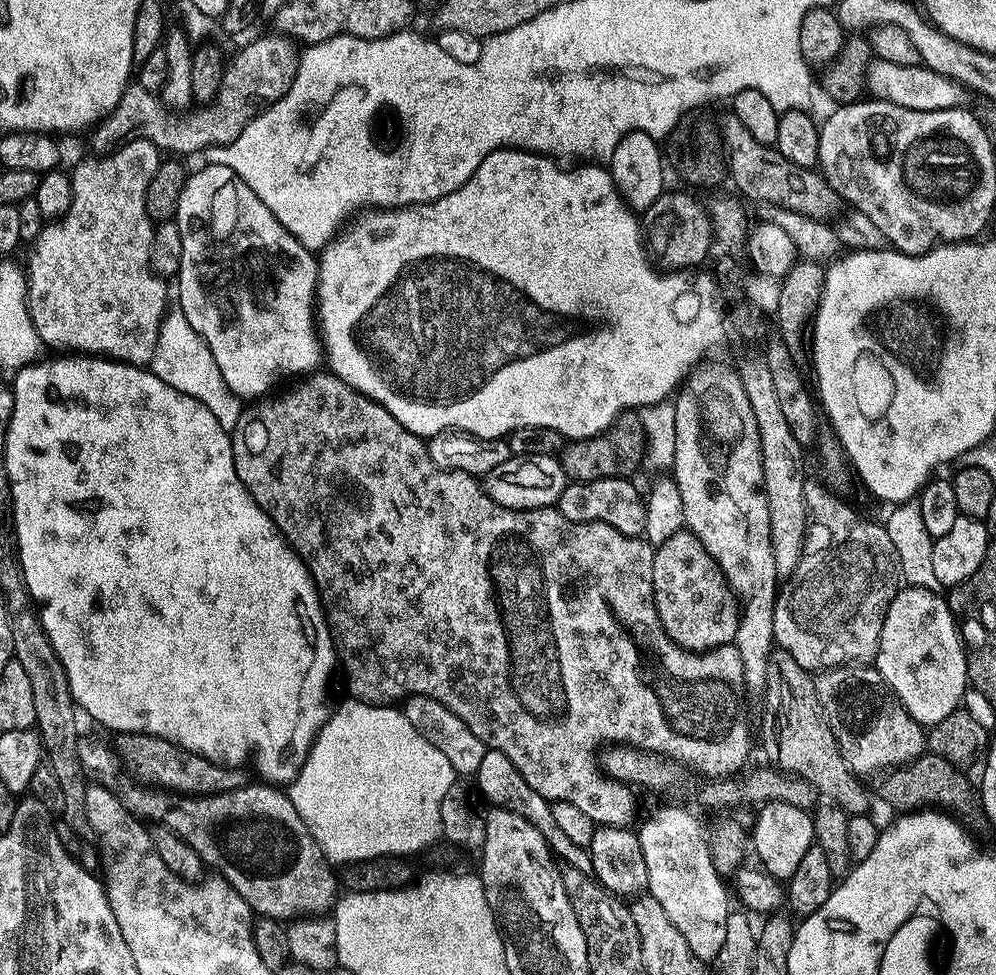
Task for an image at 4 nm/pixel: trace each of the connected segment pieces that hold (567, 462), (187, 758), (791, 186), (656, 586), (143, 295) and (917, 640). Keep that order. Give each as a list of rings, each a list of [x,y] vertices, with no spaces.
[[[625,410],[620,413],[619,418],[614,421],[604,432],[597,436],[582,438],[581,440],[568,440],[558,453],[560,464],[564,468],[564,475],[569,481],[574,480],[597,480],[598,478],[614,478],[615,476],[631,477],[631,472],[640,468],[640,463],[645,463],[645,439],[642,422],[639,421],[637,413]]]
[[[121,732],[115,737],[114,751],[119,766],[125,773],[132,775],[131,779],[141,786],[163,788],[165,792],[174,792],[182,796],[213,796],[230,790],[238,790],[244,787],[246,777],[245,769],[240,766],[225,766],[215,764],[206,758],[202,758],[193,752],[187,752],[182,746],[171,744],[169,740],[163,740],[157,736],[147,736],[141,732]]]
[[[731,114],[725,115],[722,124],[722,148],[726,153],[726,172],[736,183],[735,191],[749,201],[756,200],[757,205],[773,204],[786,210],[794,210],[798,214],[806,214],[806,218],[831,221],[842,209],[840,195],[828,185],[819,171],[802,166],[794,166],[790,158],[782,158],[777,148],[770,144],[758,142],[742,122]]]
[[[681,530],[655,545],[652,593],[658,618],[676,644],[701,652],[735,641],[742,604],[723,569],[695,533]]]
[[[133,138],[112,152],[107,154],[92,154],[89,157],[89,160],[82,161],[76,169],[71,169],[72,201],[70,202],[70,210],[66,210],[66,214],[60,217],[59,220],[45,223],[41,232],[37,234],[36,239],[30,244],[32,253],[28,256],[28,264],[26,263],[28,313],[34,322],[34,330],[40,336],[41,345],[48,347],[49,344],[52,348],[60,348],[56,350],[64,354],[91,354],[102,356],[109,360],[118,360],[122,364],[148,366],[152,363],[154,346],[158,342],[160,323],[164,321],[164,314],[170,306],[168,288],[164,285],[167,283],[161,277],[154,275],[151,268],[148,267],[154,221],[149,218],[148,211],[144,205],[146,202],[146,190],[152,185],[154,174],[160,169],[162,153],[149,140]]]
[[[904,586],[897,591],[890,602],[890,610],[886,610],[886,622],[882,622],[882,638],[878,646],[878,654],[874,667],[880,672],[881,678],[888,683],[902,703],[904,708],[915,720],[925,726],[942,722],[946,714],[961,707],[964,691],[969,691],[968,658],[963,640],[960,638],[960,628],[952,609],[948,607],[947,599],[940,592],[930,589]]]

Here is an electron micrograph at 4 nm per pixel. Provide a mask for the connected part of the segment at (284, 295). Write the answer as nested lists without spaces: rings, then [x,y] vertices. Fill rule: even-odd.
[[[205,163],[203,167],[185,179],[174,217],[178,234],[182,234],[178,306],[186,314],[186,322],[210,346],[232,393],[260,398],[271,393],[283,376],[296,378],[321,367],[322,341],[314,323],[318,260],[270,214],[262,198],[237,178],[230,166]]]

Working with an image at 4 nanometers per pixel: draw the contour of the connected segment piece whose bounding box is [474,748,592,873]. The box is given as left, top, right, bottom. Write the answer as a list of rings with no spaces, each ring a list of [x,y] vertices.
[[[493,748],[487,749],[482,763],[474,773],[474,780],[480,787],[481,794],[489,800],[487,803],[491,807],[508,808],[514,814],[526,818],[526,822],[530,822],[538,829],[549,848],[565,865],[576,867],[582,872],[591,873],[592,855],[588,853],[588,849],[570,842],[569,835],[565,835],[565,831],[554,822],[549,800],[542,798],[542,794],[538,794],[538,790],[530,790],[530,782],[526,782],[526,778],[522,778],[522,774],[516,769],[514,762],[510,762],[510,758],[506,758],[506,754]]]

